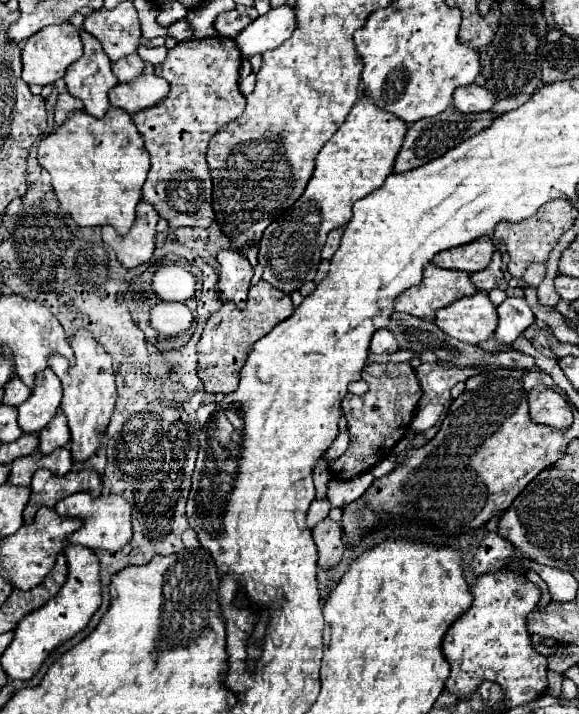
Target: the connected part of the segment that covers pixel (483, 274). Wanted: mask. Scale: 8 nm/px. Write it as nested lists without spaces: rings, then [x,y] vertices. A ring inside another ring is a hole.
[[[494,252],[494,258],[490,262],[488,268],[480,270],[480,272],[474,272],[470,274],[472,282],[476,288],[480,290],[492,290],[492,288],[500,288],[500,290],[508,290],[508,280],[502,272],[502,254],[500,252]]]

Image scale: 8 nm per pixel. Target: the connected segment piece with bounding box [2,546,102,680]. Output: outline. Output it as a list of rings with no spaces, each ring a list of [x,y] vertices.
[[[68,546],[64,548],[66,560],[68,560],[68,576],[60,592],[48,600],[42,608],[36,608],[36,612],[30,612],[20,620],[20,624],[14,630],[14,640],[8,644],[8,648],[2,654],[2,668],[12,680],[30,680],[46,656],[64,640],[72,638],[76,632],[86,628],[92,614],[98,610],[102,596],[100,596],[100,580],[98,580],[98,558],[92,550],[84,546]]]

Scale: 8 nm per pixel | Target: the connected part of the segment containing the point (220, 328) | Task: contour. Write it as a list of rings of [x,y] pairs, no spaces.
[[[260,280],[256,286],[250,286],[250,294],[244,310],[238,310],[236,304],[224,302],[220,310],[216,310],[204,324],[204,332],[198,342],[198,376],[204,382],[204,390],[222,392],[222,394],[236,390],[238,374],[254,342],[266,336],[278,322],[286,320],[292,312],[294,312],[294,304],[290,296],[284,296],[284,292],[272,288],[266,280]]]

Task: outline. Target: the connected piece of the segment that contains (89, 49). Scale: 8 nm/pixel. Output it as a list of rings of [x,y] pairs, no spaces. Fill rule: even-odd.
[[[86,30],[80,32],[80,38],[84,42],[84,54],[68,68],[64,80],[68,92],[84,102],[88,114],[104,118],[110,108],[108,92],[118,84],[118,78],[112,74],[112,62],[104,56],[100,42]]]

